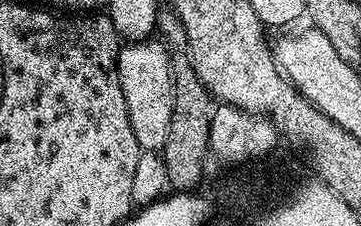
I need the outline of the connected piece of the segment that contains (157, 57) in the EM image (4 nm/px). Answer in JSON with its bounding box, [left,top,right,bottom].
[117,37,172,151]

